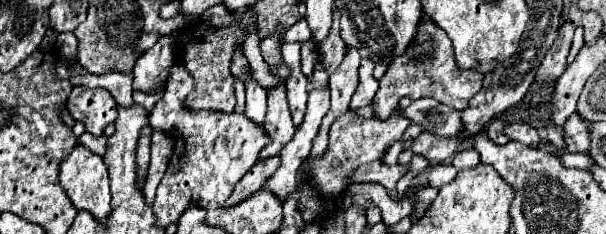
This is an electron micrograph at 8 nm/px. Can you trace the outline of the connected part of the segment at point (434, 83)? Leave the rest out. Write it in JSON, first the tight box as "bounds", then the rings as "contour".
{"bounds":[373,19,483,119],"contour":[[[423,19],[415,37],[415,43],[407,49],[405,55],[395,57],[389,65],[387,73],[379,81],[379,91],[375,95],[375,107],[373,113],[377,119],[389,119],[389,115],[395,111],[401,97],[409,99],[421,99],[421,97],[433,97],[443,105],[449,105],[457,111],[463,111],[469,103],[469,99],[479,93],[483,83],[483,75],[477,71],[463,71],[455,65],[451,39],[445,31],[439,31],[435,23],[429,19]]]}

